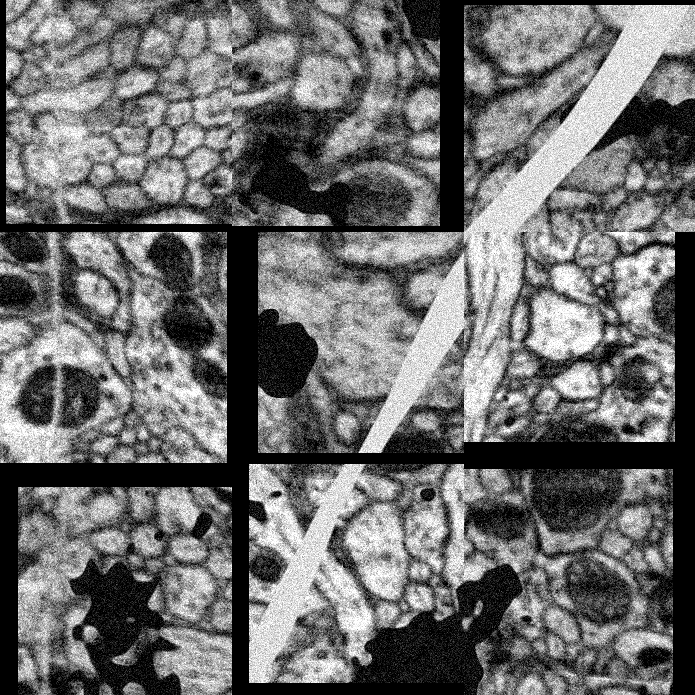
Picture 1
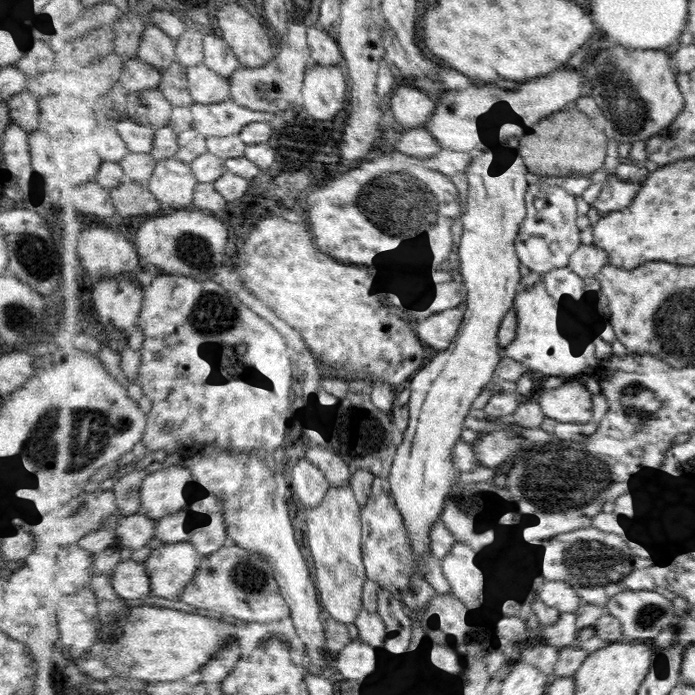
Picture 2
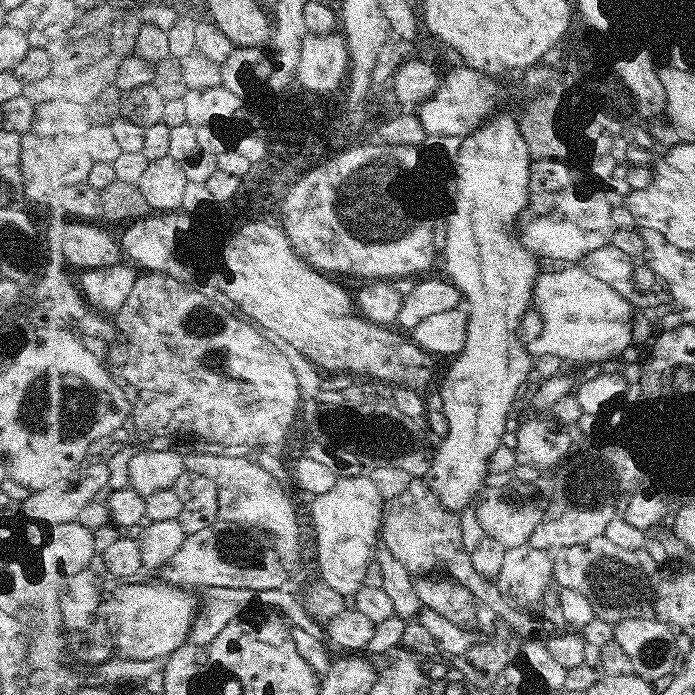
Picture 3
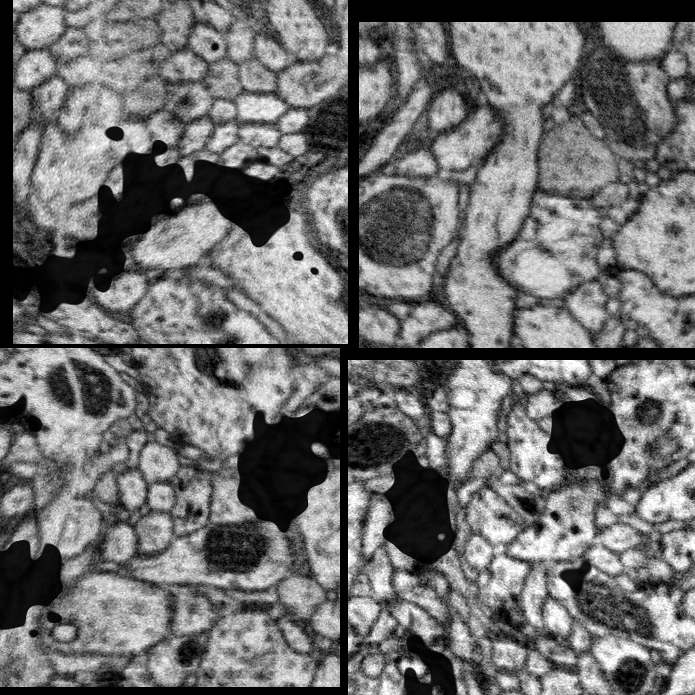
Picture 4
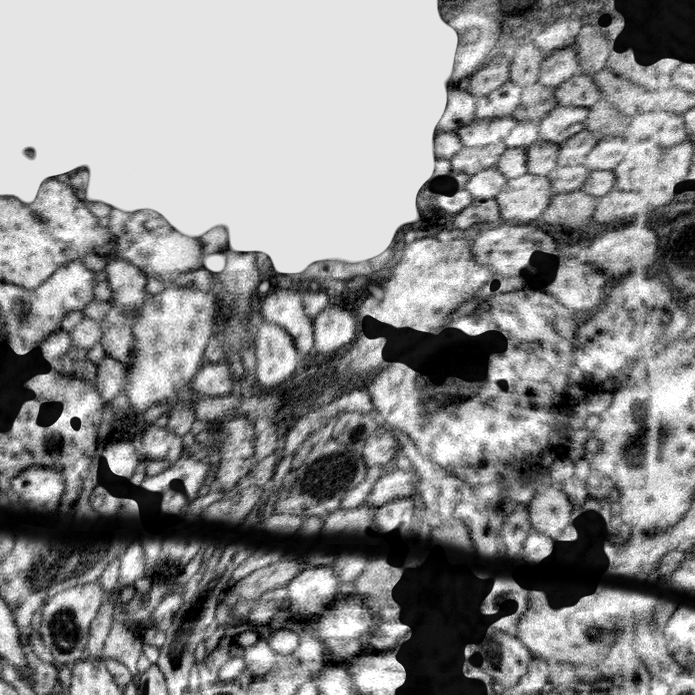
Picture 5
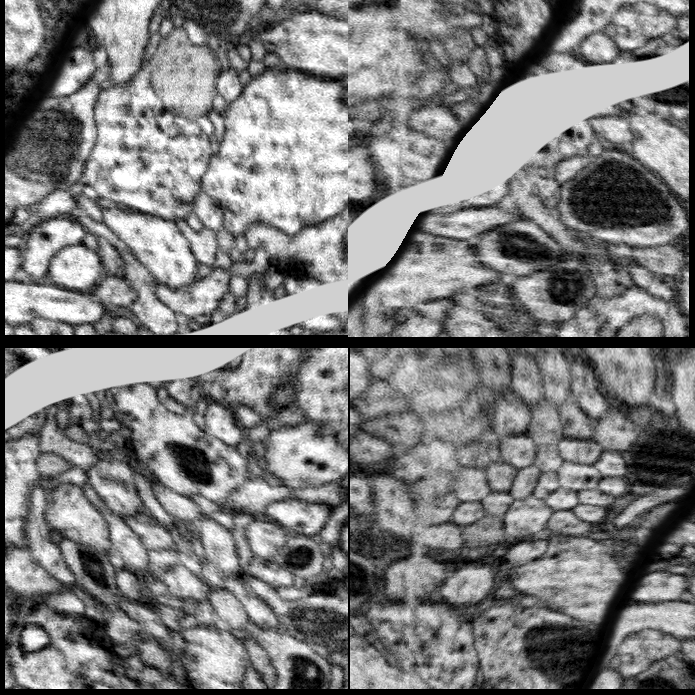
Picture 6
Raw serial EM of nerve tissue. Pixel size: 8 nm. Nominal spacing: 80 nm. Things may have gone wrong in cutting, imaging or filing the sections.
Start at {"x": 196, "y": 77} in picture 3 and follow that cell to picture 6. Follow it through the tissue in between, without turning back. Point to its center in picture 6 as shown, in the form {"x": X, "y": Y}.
{"x": 576, "y": 424}

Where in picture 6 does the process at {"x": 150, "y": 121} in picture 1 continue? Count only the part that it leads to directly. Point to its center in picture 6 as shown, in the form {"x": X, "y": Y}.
{"x": 521, "y": 452}

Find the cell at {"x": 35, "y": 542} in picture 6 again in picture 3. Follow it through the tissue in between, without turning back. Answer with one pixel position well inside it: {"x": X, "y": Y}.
{"x": 452, "y": 599}

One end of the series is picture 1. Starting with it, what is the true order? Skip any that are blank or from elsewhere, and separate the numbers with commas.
1, 2, 3, 4, 5, 6

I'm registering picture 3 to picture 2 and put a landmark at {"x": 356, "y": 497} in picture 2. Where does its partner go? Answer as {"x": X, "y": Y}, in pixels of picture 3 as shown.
{"x": 378, "y": 492}

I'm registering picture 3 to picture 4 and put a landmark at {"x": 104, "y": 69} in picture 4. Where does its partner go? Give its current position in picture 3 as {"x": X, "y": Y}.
{"x": 65, "y": 82}

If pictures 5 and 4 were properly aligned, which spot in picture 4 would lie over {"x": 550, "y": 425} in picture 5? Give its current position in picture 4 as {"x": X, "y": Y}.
{"x": 156, "y": 388}

